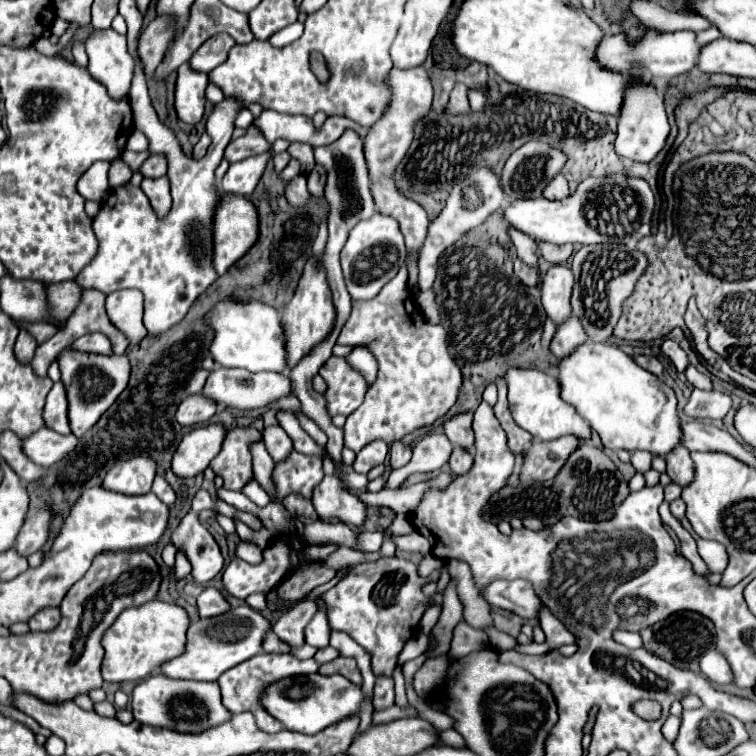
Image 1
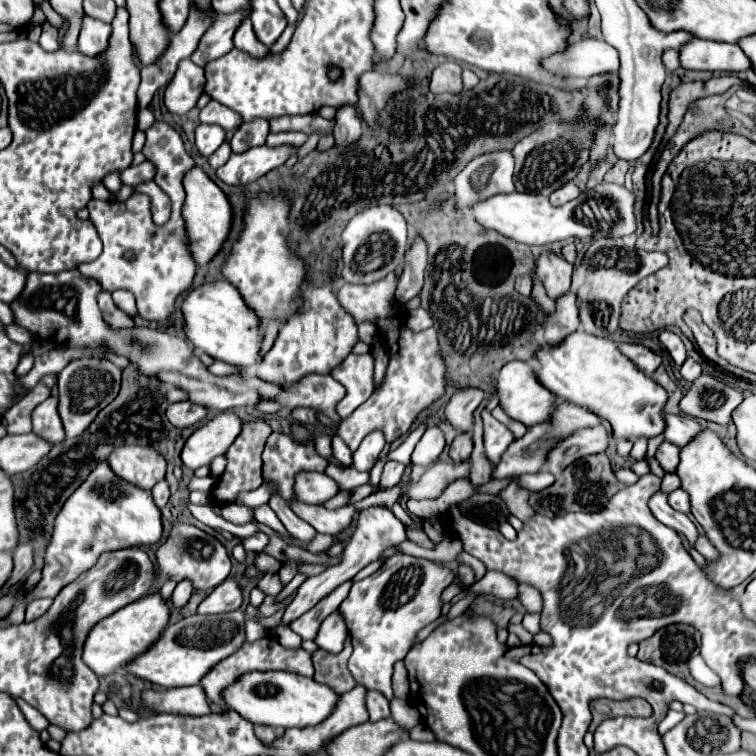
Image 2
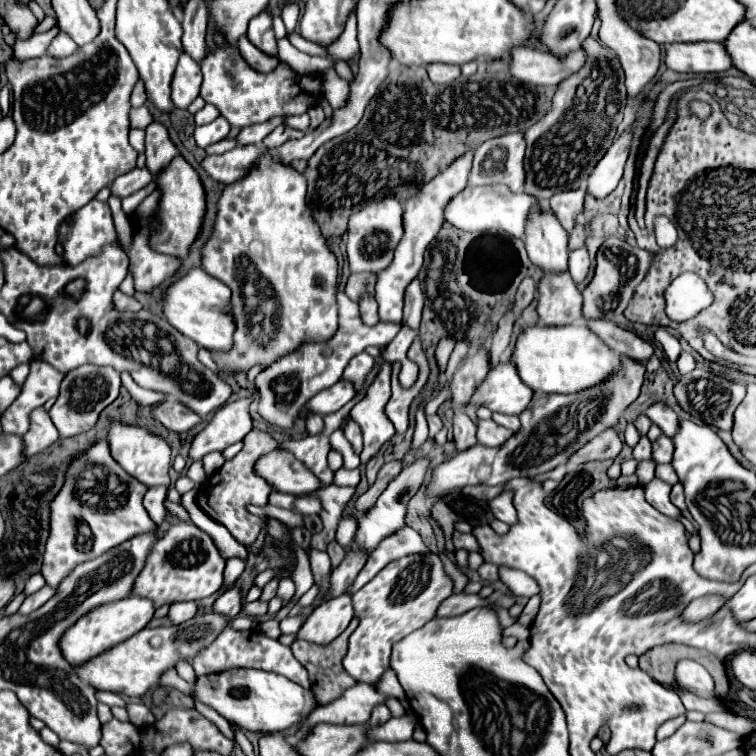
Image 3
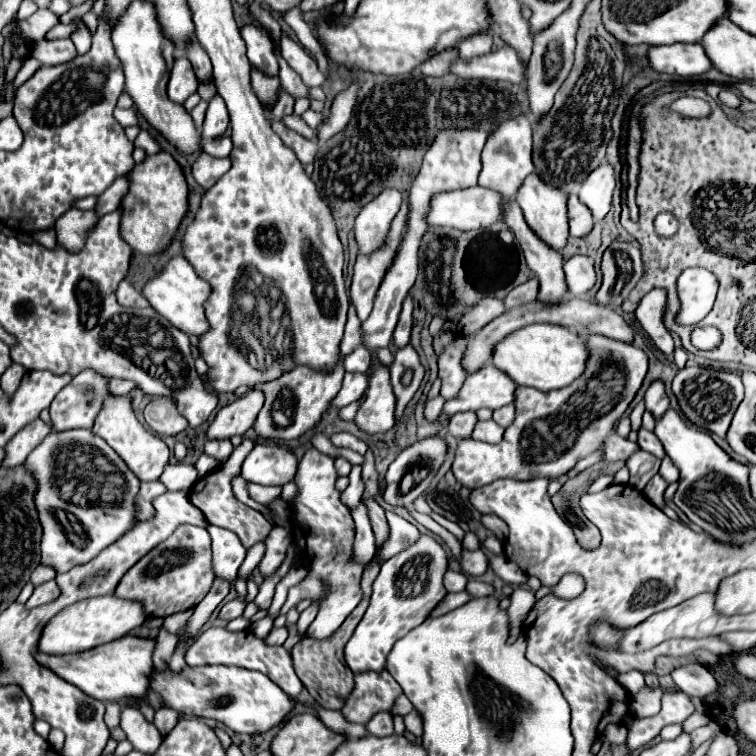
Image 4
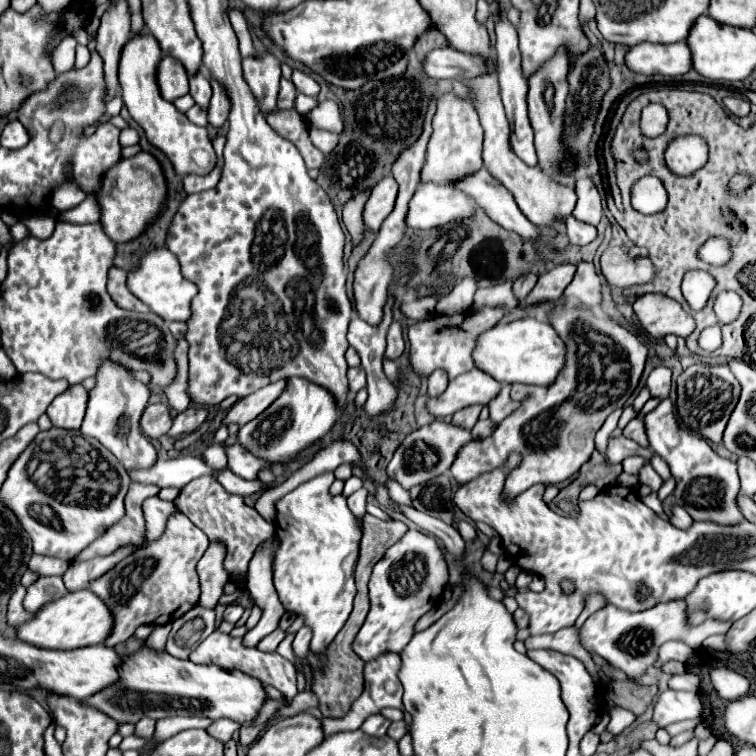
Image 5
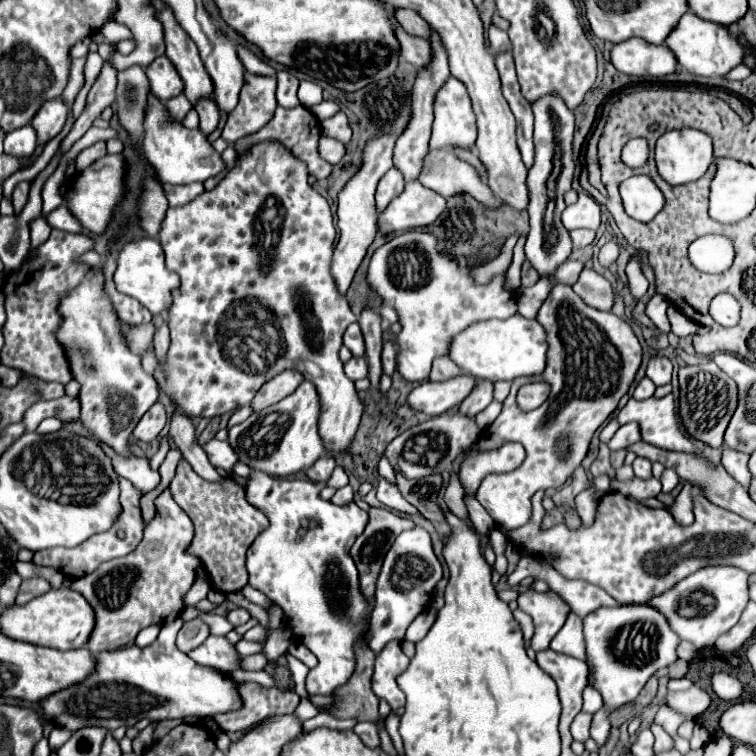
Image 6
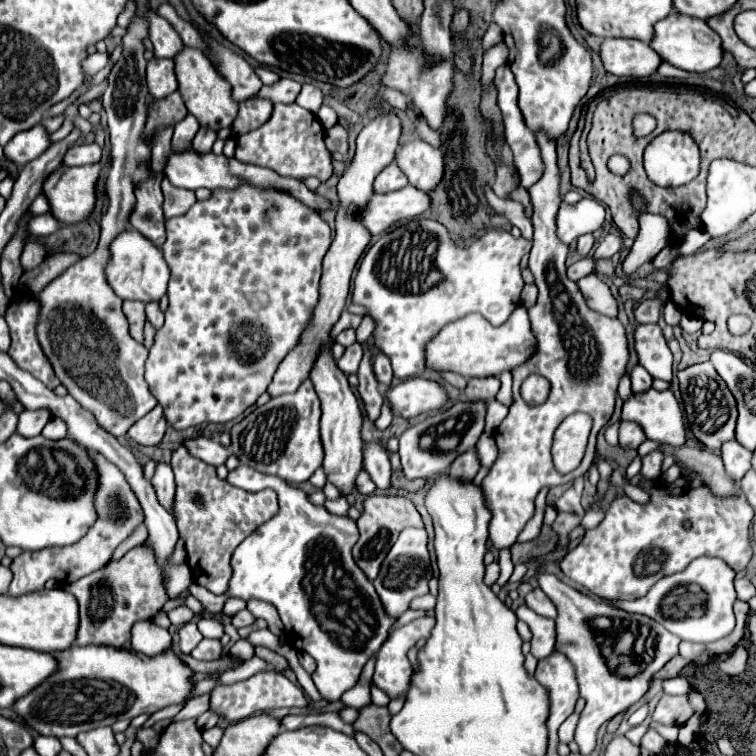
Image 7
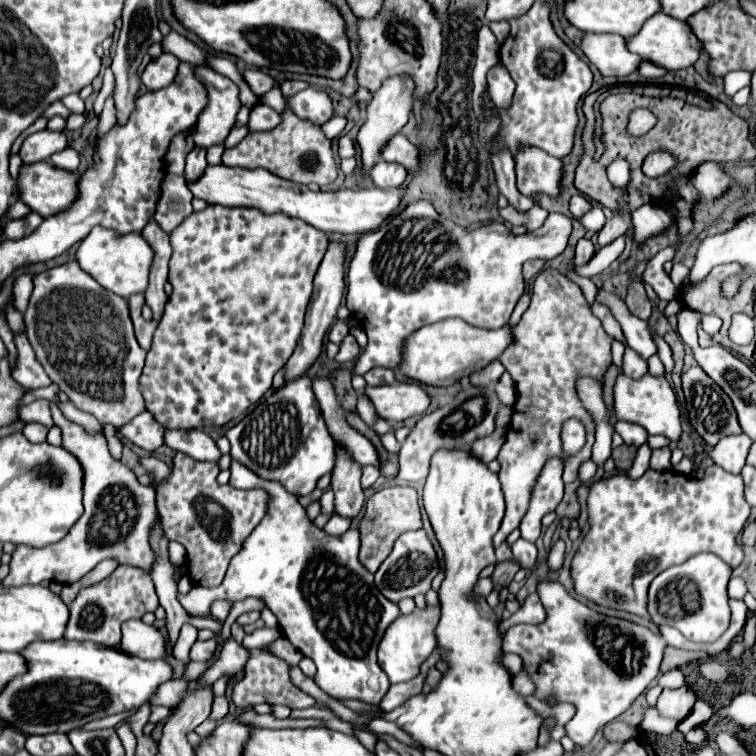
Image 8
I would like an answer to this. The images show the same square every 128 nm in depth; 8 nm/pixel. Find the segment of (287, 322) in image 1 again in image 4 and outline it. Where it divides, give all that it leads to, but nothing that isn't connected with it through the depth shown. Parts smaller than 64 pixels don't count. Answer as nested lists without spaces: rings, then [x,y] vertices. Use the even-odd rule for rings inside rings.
[[[348,310],[348,322],[346,322],[346,332],[342,338],[342,356],[352,352],[352,348],[360,346],[360,320],[356,316],[356,310]],[[344,366],[336,368],[332,376],[320,376],[320,372],[312,372],[310,368],[294,368],[292,372],[284,374],[280,380],[260,384],[258,390],[266,392],[266,402],[254,422],[254,432],[258,438],[264,440],[296,440],[304,432],[312,430],[324,412],[330,408],[332,400],[340,392],[344,378]]]

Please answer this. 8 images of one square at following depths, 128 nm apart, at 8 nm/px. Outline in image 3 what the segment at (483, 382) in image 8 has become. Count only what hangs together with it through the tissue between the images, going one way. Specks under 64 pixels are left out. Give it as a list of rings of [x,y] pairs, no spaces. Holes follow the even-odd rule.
[[[456,412],[454,424],[454,444],[458,450],[466,450],[476,444],[476,424],[466,416],[466,412]]]

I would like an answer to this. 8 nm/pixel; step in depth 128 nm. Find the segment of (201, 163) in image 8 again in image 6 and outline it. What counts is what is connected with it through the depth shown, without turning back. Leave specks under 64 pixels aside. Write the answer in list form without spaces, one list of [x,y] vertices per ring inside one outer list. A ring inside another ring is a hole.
[[[200,100],[196,112],[200,114],[200,126],[198,126],[200,132],[204,136],[212,134],[218,128],[218,120],[220,120],[220,110],[216,108],[216,104],[212,100]]]

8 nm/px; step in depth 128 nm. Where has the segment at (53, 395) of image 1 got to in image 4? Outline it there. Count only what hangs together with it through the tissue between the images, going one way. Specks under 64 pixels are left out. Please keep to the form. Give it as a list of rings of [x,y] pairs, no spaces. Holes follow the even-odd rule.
[[[36,418],[34,422],[30,422],[28,426],[24,426],[6,446],[4,446],[4,460],[2,460],[2,468],[14,468],[18,464],[22,464],[28,456],[28,452],[32,452],[32,448],[36,448],[36,444],[40,444],[40,440],[44,440],[44,436],[50,432],[52,428],[48,424],[44,424],[40,418]]]

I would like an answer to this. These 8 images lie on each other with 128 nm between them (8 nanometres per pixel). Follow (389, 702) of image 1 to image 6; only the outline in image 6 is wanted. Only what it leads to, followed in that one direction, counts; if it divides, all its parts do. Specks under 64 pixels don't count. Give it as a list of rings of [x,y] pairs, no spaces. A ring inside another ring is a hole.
[[[358,722],[354,726],[354,732],[360,736],[360,740],[368,746],[368,748],[378,748],[380,746],[380,736],[378,736],[378,728],[374,724],[368,722]]]

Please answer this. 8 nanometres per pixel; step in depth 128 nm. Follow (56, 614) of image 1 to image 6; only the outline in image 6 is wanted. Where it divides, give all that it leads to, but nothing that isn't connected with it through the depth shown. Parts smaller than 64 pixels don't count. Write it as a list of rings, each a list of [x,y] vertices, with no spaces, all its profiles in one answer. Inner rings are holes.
[[[30,578],[30,580],[22,580],[18,596],[16,596],[16,604],[26,604],[28,600],[40,596],[46,592],[46,580],[44,578]]]

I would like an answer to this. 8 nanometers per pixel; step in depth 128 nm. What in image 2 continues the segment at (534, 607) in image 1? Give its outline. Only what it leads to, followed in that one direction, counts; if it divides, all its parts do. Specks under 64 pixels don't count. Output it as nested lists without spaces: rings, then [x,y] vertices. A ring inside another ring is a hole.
[[[488,570],[484,574],[482,580],[478,580],[474,586],[466,588],[466,592],[474,592],[474,594],[492,594],[500,600],[508,600],[508,598],[518,598],[518,582],[508,578],[502,572],[496,570]]]

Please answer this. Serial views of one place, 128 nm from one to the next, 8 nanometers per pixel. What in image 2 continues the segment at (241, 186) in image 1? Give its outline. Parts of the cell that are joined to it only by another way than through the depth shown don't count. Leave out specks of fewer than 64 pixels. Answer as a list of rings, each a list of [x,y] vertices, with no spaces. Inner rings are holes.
[[[256,146],[242,154],[232,154],[230,160],[216,170],[218,178],[226,184],[240,186],[258,180],[274,168],[284,166],[284,162],[298,152],[296,146]]]

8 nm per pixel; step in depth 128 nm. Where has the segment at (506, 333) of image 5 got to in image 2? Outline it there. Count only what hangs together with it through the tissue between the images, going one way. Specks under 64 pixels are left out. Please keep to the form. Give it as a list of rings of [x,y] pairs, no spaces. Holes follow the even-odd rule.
[[[578,328],[556,346],[538,348],[536,360],[536,376],[544,388],[556,398],[566,398],[608,420],[618,440],[634,442],[640,436],[652,438],[664,432],[662,408],[666,404],[666,390],[640,372],[612,340],[592,336]]]

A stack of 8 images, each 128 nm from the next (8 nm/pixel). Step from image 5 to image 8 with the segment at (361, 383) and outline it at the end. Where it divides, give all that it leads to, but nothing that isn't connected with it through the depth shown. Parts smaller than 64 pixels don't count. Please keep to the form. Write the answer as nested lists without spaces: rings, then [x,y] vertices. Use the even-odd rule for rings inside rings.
[[[348,334],[342,344],[340,344],[340,350],[336,354],[336,362],[338,364],[344,364],[344,362],[354,362],[356,360],[356,354],[360,354],[360,348],[358,348],[358,342],[352,334]]]

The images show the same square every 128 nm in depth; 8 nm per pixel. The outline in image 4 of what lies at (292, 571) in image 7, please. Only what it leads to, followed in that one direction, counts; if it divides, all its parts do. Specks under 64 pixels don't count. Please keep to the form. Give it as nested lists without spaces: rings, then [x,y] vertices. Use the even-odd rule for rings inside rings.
[[[310,448],[298,464],[298,472],[296,472],[298,492],[296,492],[296,498],[292,504],[294,514],[290,518],[294,544],[300,546],[302,558],[308,560],[308,574],[300,584],[296,584],[288,590],[288,600],[282,608],[282,614],[284,614],[284,610],[290,610],[292,606],[296,606],[302,600],[318,602],[318,618],[312,622],[312,630],[310,630],[312,638],[316,638],[316,640],[324,640],[324,638],[332,636],[336,632],[336,628],[340,628],[340,624],[348,618],[348,614],[358,606],[360,596],[362,596],[360,576],[362,576],[364,564],[354,562],[354,522],[352,522],[350,510],[340,502],[340,492],[334,488],[336,478],[338,478],[338,474],[334,470],[334,460],[330,456],[318,452],[316,448]]]

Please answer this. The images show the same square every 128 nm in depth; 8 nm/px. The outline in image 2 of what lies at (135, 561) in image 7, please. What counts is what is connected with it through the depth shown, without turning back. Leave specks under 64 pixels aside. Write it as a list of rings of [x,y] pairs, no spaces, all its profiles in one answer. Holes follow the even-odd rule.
[[[176,524],[166,538],[164,544],[158,546],[156,550],[156,562],[158,562],[158,578],[154,578],[150,586],[150,594],[158,592],[166,580],[182,582],[190,580],[194,590],[204,590],[210,592],[214,590],[220,582],[226,580],[230,573],[230,558],[226,554],[226,548],[215,538],[210,538],[210,534],[202,532],[200,528],[192,524]]]

